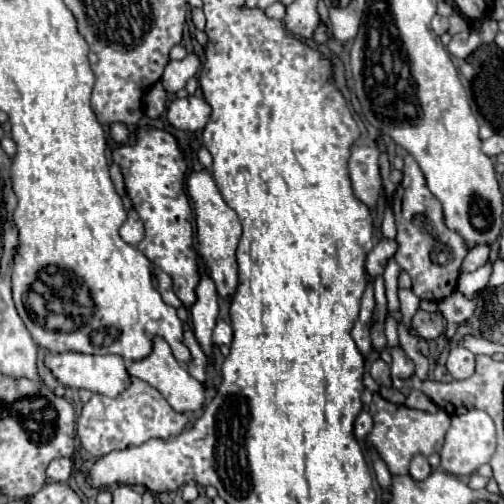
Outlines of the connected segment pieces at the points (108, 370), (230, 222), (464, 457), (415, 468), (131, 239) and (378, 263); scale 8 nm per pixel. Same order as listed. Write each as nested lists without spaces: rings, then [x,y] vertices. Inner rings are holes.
[[[47,353],[45,365],[53,371],[53,375],[63,383],[65,387],[73,389],[89,389],[99,395],[117,397],[121,395],[129,383],[131,377],[127,373],[125,361],[119,355],[83,355],[83,353]]]
[[[193,171],[187,177],[187,193],[193,199],[195,207],[195,225],[197,225],[197,241],[199,241],[199,255],[209,271],[209,277],[215,281],[217,293],[223,299],[229,299],[229,293],[237,287],[237,261],[233,257],[237,249],[237,241],[241,239],[241,223],[237,213],[223,201],[217,183],[211,171]]]
[[[471,409],[465,415],[455,415],[451,427],[445,435],[445,445],[441,449],[441,467],[453,475],[471,475],[483,463],[489,463],[495,451],[495,423],[493,419],[479,409]]]
[[[415,455],[415,457],[411,459],[409,473],[411,473],[413,477],[417,477],[417,479],[425,479],[425,477],[429,477],[431,467],[429,467],[429,463],[427,463],[427,457],[425,457],[425,455]]]
[[[131,209],[131,211],[127,213],[127,221],[125,221],[123,227],[121,227],[121,237],[123,237],[129,245],[137,245],[137,243],[143,239],[143,235],[145,235],[143,221],[139,219],[137,211]]]
[[[381,239],[373,251],[367,255],[367,261],[365,261],[365,269],[369,273],[369,277],[377,277],[383,273],[387,261],[395,255],[397,251],[397,241],[395,239]]]

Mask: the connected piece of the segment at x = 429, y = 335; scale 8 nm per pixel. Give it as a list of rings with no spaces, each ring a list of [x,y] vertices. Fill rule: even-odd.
[[[419,309],[413,319],[413,327],[417,329],[417,335],[423,339],[437,339],[445,331],[443,315]]]

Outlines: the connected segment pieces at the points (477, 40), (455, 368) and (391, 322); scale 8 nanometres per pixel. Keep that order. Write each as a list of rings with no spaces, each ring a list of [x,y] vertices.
[[[465,31],[465,33],[453,35],[447,47],[449,47],[449,53],[455,55],[457,59],[467,59],[479,45],[481,45],[481,35],[477,31]]]
[[[461,345],[453,347],[447,357],[447,371],[453,375],[453,379],[471,377],[475,373],[475,355]]]
[[[387,315],[387,319],[385,319],[385,335],[387,335],[389,347],[399,343],[399,339],[397,339],[397,319],[391,317],[391,315]]]

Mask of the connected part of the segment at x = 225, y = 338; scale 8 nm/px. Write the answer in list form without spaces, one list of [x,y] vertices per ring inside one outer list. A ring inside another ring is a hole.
[[[219,319],[217,327],[213,329],[213,343],[217,343],[217,345],[231,345],[231,339],[233,339],[231,325]]]

